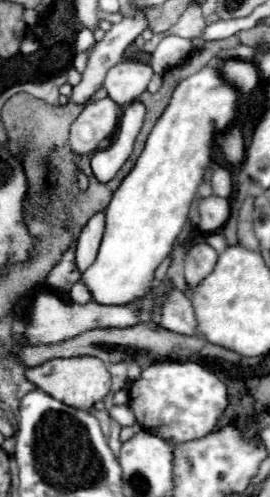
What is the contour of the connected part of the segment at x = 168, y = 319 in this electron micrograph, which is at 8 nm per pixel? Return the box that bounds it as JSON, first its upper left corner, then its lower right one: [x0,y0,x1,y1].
[161,288,197,336]

